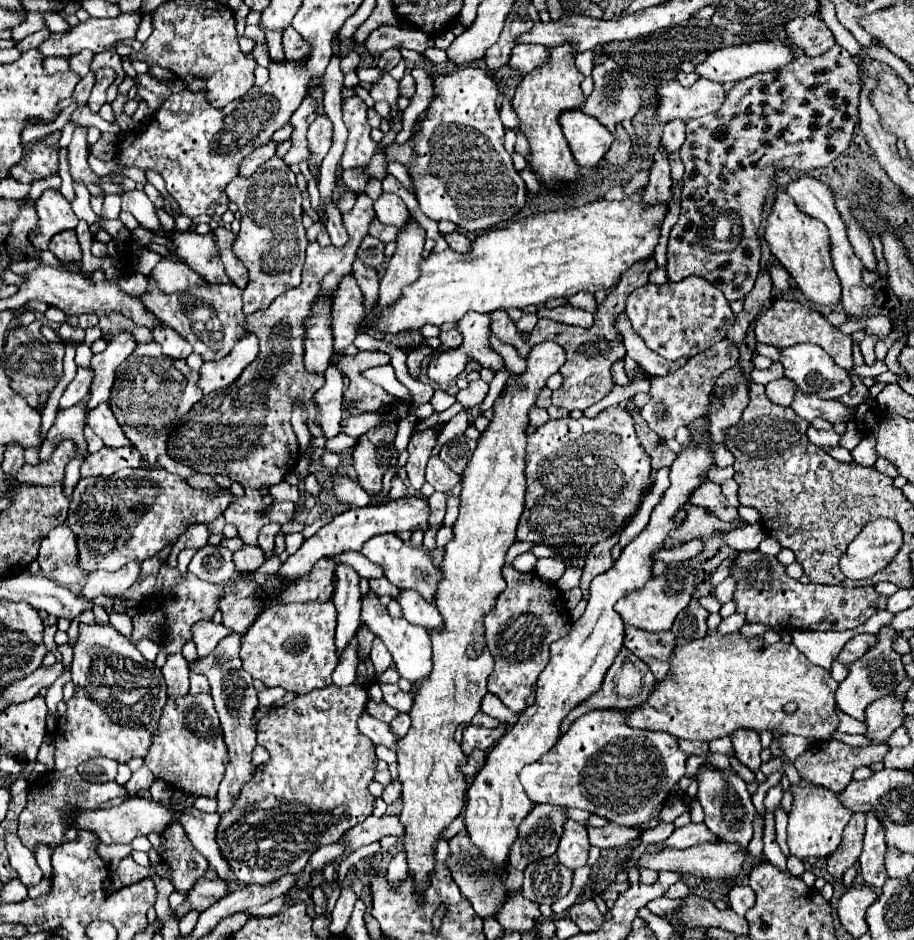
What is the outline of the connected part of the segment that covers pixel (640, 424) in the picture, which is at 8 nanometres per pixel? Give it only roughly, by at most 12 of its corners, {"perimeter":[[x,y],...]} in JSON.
{"perimeter":[[634,403],[626,409],[634,417],[640,447],[648,453],[652,481],[662,467],[672,467],[676,453],[648,427]]}

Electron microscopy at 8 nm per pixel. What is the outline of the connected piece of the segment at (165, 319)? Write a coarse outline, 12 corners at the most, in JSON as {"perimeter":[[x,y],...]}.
{"perimeter":[[146,275],[142,305],[204,361],[248,331],[242,289],[190,285],[162,293]]}

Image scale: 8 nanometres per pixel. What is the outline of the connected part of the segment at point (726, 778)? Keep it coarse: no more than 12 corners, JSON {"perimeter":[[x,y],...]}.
{"perimeter":[[704,769],[704,825],[724,843],[750,843],[756,809],[734,773]]}

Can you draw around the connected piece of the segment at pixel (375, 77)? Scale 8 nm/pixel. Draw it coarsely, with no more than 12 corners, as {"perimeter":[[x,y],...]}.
{"perimeter":[[378,67],[357,68],[361,81],[376,84],[381,77]]}

